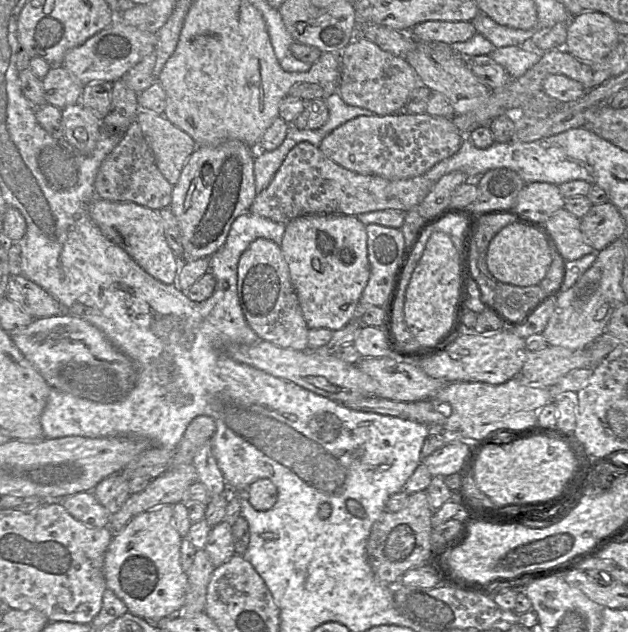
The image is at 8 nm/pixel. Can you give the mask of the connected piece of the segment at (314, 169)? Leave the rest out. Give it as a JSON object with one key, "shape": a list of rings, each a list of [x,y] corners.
{"shape":[[[304,141],[288,152],[270,184],[256,195],[249,212],[283,224],[314,214],[357,216],[379,210],[407,212],[416,209],[433,184],[424,175],[389,180],[356,173],[333,162],[318,147]]]}

